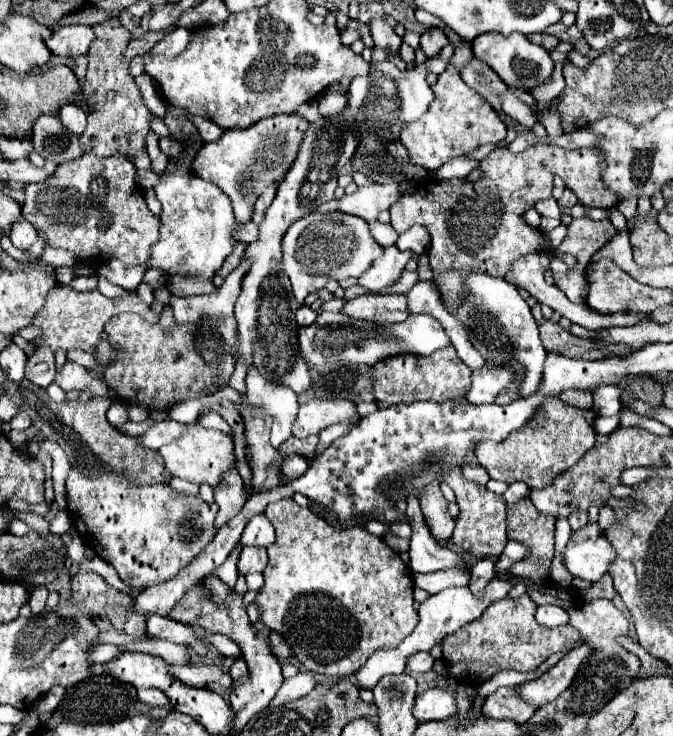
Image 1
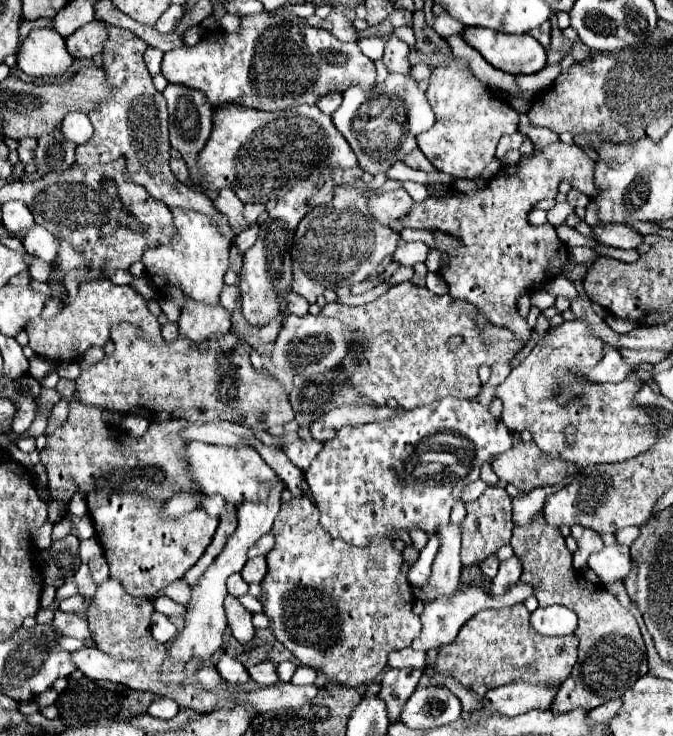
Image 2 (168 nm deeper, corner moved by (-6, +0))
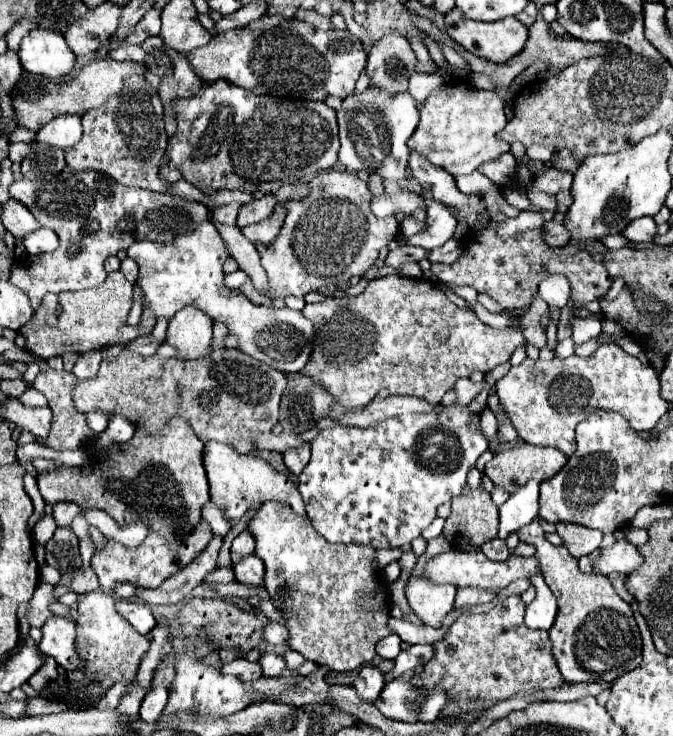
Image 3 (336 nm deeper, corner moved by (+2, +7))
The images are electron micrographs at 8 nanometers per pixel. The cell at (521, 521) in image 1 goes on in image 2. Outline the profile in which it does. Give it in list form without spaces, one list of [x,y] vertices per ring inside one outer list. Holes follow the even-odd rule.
[[[537,515],[537,519],[525,527],[515,527],[511,547],[523,561],[521,581],[533,587],[539,607],[557,603],[573,609],[579,617],[579,627],[575,629],[575,635],[579,637],[579,659],[553,701],[553,715],[579,707],[591,711],[609,699],[621,699],[625,689],[633,687],[633,683],[647,673],[645,643],[631,611],[601,585],[587,583],[583,575],[573,569],[565,537],[559,533],[559,527],[549,527],[543,515]]]

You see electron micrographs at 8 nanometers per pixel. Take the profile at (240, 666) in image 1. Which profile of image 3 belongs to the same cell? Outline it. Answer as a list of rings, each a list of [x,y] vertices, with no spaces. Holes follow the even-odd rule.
[[[263,652],[263,658],[259,660],[259,664],[263,666],[265,676],[281,676],[287,668],[285,660],[273,652]]]

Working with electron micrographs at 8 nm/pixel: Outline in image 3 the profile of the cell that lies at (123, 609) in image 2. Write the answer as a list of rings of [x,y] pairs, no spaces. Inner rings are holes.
[[[93,590],[79,600],[79,620],[77,620],[77,654],[83,660],[81,672],[93,676],[101,688],[111,688],[117,682],[131,682],[137,674],[139,662],[149,648],[147,636],[139,634],[117,610],[115,598],[103,590]]]

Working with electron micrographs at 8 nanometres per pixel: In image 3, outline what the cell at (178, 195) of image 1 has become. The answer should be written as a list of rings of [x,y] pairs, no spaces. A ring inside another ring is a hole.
[[[203,222],[195,232],[179,236],[173,244],[135,242],[127,250],[127,256],[139,264],[139,278],[135,284],[143,292],[143,310],[151,310],[155,318],[171,320],[181,308],[197,306],[209,314],[211,320],[221,320],[227,326],[229,334],[237,338],[237,350],[243,354],[285,374],[299,372],[307,364],[313,350],[313,322],[287,306],[257,306],[239,290],[229,290],[223,280],[223,264],[229,252],[211,222]]]

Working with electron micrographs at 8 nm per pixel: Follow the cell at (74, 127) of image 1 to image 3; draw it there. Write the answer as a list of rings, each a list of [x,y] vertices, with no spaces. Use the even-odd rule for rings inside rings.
[[[65,114],[65,116],[57,116],[49,124],[45,124],[37,132],[37,142],[65,150],[81,140],[81,132],[83,132],[81,130],[81,116]]]

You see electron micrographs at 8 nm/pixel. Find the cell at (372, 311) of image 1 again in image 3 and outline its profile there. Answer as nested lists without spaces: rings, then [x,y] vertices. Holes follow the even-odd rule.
[[[399,274],[369,280],[359,296],[327,298],[319,304],[305,304],[303,314],[313,322],[317,332],[309,364],[305,364],[301,374],[317,382],[335,398],[335,402],[349,410],[365,408],[381,388],[387,388],[391,394],[417,396],[429,404],[439,404],[443,394],[451,390],[459,378],[467,378],[473,370],[489,372],[495,366],[509,362],[517,344],[523,342],[523,334],[517,328],[491,328],[483,324],[475,312],[457,308],[429,280],[405,278]],[[439,332],[445,332],[447,338],[441,340]]]

